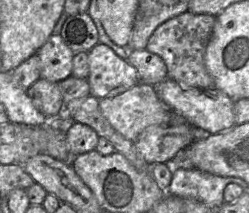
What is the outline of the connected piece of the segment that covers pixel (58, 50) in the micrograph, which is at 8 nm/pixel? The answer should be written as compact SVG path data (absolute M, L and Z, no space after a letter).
M60 34L50 35L36 54L40 60L40 78L59 83L72 75L74 52Z

